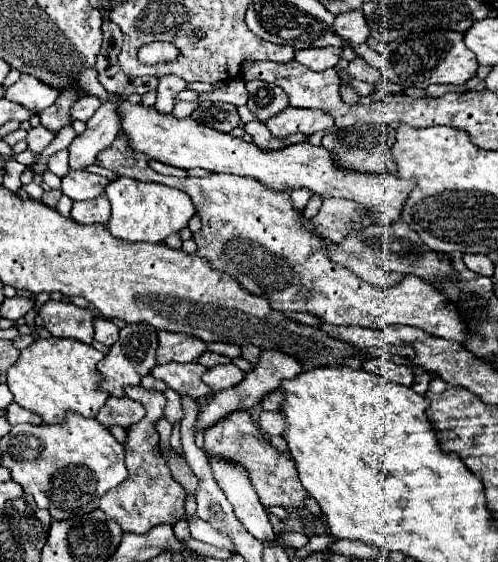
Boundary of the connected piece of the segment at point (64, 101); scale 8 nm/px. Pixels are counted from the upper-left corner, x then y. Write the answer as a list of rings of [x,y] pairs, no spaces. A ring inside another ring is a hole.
[[[63,92],[59,94],[59,98],[55,100],[53,106],[49,106],[47,110],[43,110],[43,114],[39,114],[41,118],[41,124],[51,130],[51,132],[59,132],[61,128],[69,126],[71,124],[71,118],[67,114],[67,108],[73,106],[73,102],[79,100],[79,94],[71,94],[71,92]]]

